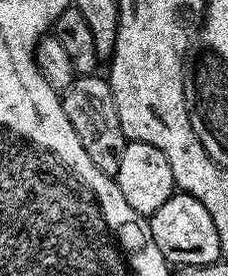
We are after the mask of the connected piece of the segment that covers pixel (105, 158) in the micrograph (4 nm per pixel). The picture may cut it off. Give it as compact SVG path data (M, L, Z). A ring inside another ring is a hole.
M99 74L79 76L62 93L61 99L73 130L77 130L77 138L81 138L81 146L85 146L85 154L93 158L106 176L113 178L121 166L121 154L125 154L125 146L129 141L117 118L117 102L113 102L110 79L103 77L102 80Z

